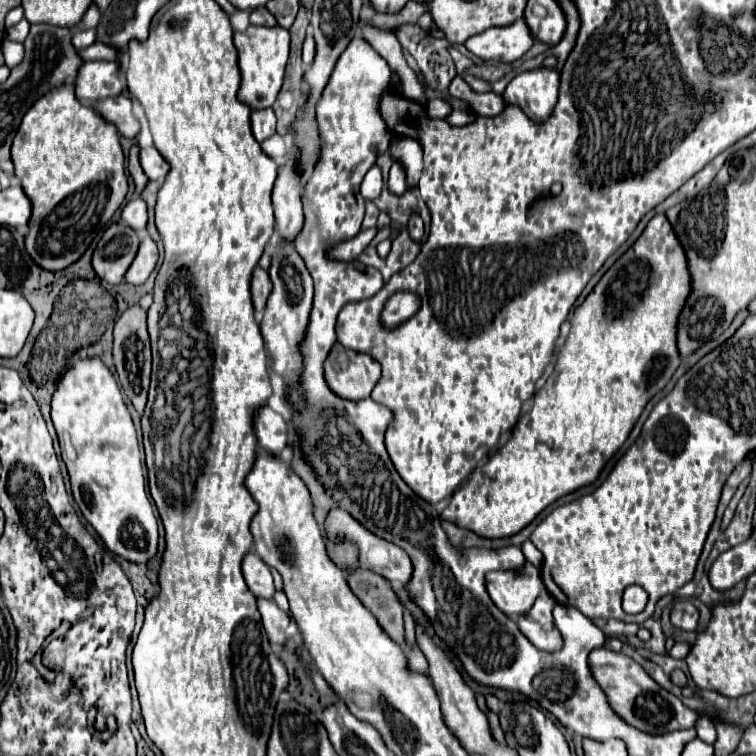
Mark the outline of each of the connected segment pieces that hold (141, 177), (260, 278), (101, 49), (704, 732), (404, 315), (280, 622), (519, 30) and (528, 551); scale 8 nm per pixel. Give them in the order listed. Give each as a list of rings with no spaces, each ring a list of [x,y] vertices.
[[[133,146],[131,152],[129,152],[129,162],[127,162],[129,174],[131,174],[133,182],[135,182],[135,196],[139,196],[141,190],[145,190],[145,186],[149,182],[147,176],[145,176],[145,172],[143,172],[143,168],[141,168],[141,164],[139,164],[139,156],[137,154],[139,154],[139,148]]]
[[[257,266],[251,276],[251,298],[253,298],[253,306],[257,312],[263,312],[269,292],[271,292],[271,280],[267,272]]]
[[[95,42],[91,44],[91,48],[85,48],[85,50],[79,50],[79,54],[83,56],[83,60],[115,60],[119,56],[119,52],[115,48],[111,48],[109,44],[103,44],[103,42]]]
[[[705,712],[699,714],[699,718],[697,718],[697,722],[695,722],[695,730],[697,730],[697,736],[699,736],[703,742],[709,742],[709,744],[715,742],[715,726],[713,726],[711,718],[709,718]]]
[[[397,292],[391,296],[385,308],[385,326],[397,326],[399,322],[407,320],[417,312],[419,308],[419,298],[411,292]]]
[[[259,598],[259,604],[257,604],[259,612],[261,612],[261,620],[263,620],[263,628],[269,636],[269,640],[277,646],[285,644],[287,636],[285,636],[285,628],[289,626],[291,622],[291,616],[287,612],[283,612],[273,600],[265,600],[265,598]]]
[[[523,20],[507,28],[489,28],[481,34],[475,34],[465,40],[465,48],[479,56],[481,60],[495,60],[495,62],[513,62],[521,58],[531,46],[533,36]]]
[[[527,540],[523,546],[521,546],[521,550],[523,550],[523,554],[525,554],[525,558],[535,566],[535,568],[539,568],[541,566],[541,560],[543,560],[543,556],[541,556],[541,552]]]

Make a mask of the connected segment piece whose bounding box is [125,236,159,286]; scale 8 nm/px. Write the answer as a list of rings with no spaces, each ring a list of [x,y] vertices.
[[[143,236],[141,238],[141,244],[139,244],[139,250],[137,250],[137,256],[133,260],[133,264],[129,266],[127,274],[125,274],[125,280],[129,284],[143,284],[149,274],[153,272],[155,264],[157,264],[157,244],[151,240],[151,236]]]

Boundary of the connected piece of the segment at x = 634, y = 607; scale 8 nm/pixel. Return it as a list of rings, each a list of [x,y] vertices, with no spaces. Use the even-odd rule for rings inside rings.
[[[639,585],[627,587],[622,597],[622,608],[626,613],[637,614],[645,608],[648,594]]]

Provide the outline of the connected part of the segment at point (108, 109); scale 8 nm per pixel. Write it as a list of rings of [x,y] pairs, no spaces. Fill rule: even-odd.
[[[115,96],[103,102],[95,104],[95,110],[101,112],[101,116],[109,122],[113,122],[119,130],[121,136],[125,138],[135,138],[141,130],[141,124],[137,120],[137,116],[133,114],[133,102],[127,96]]]

